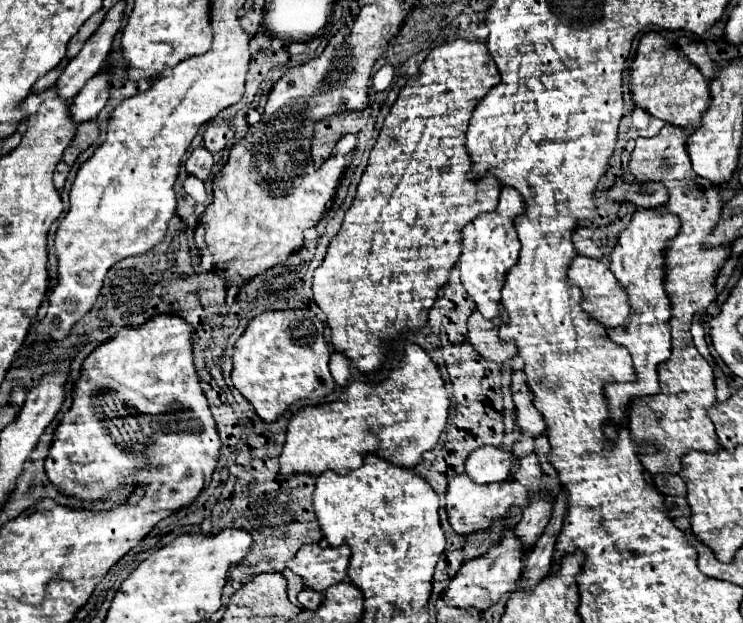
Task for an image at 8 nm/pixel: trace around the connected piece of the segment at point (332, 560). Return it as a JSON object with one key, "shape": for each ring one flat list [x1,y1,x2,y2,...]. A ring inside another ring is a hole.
{"shape":[[308,544,302,546,286,566,304,580,304,586,314,592,324,592,326,588,346,580,348,560,350,548,346,544,338,548]]}

